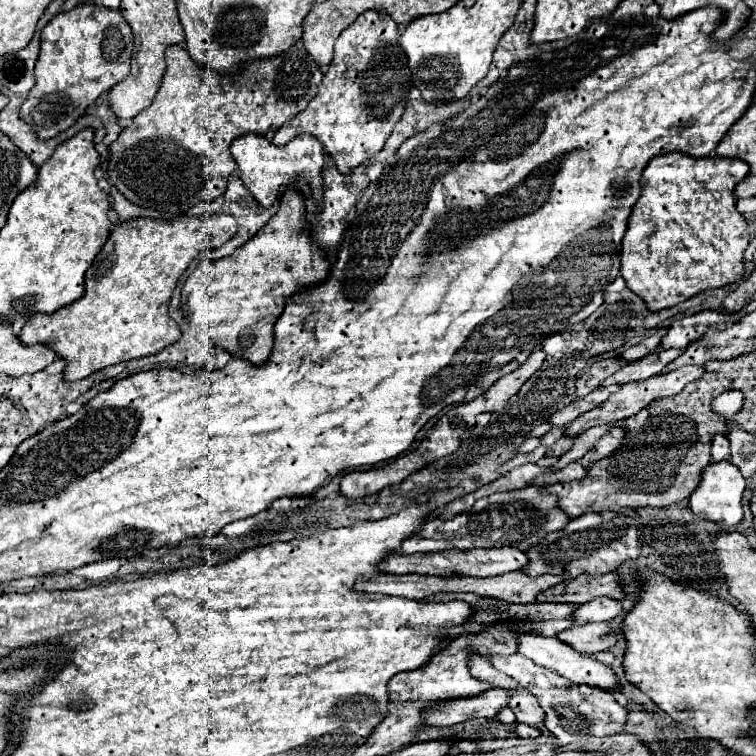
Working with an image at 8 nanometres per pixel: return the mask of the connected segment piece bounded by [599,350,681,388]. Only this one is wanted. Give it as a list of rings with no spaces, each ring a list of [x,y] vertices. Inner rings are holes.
[[[665,350],[665,352],[653,352],[641,360],[635,360],[627,366],[623,366],[619,372],[615,372],[613,376],[605,378],[605,382],[601,382],[599,388],[611,386],[611,384],[627,384],[627,382],[637,382],[637,380],[647,380],[655,374],[659,374],[669,362],[673,362],[677,356],[681,354],[681,350]]]

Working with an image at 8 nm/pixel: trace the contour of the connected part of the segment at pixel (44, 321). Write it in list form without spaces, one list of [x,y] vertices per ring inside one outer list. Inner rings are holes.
[[[231,214],[183,216],[171,222],[135,218],[115,224],[111,230],[101,254],[85,274],[85,294],[79,302],[53,314],[33,314],[19,334],[23,344],[43,342],[65,358],[69,364],[63,378],[69,382],[119,362],[155,354],[177,342],[181,330],[169,318],[169,300],[177,280],[199,252],[231,240],[237,234],[237,220]]]

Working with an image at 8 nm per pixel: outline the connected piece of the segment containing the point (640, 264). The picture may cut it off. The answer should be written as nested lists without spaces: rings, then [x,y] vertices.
[[[663,154],[643,170],[645,186],[633,206],[629,228],[621,248],[621,276],[651,312],[671,308],[691,296],[733,284],[745,276],[743,252],[749,244],[749,226],[735,208],[735,186],[749,174],[749,164],[739,158],[687,158],[685,154]]]

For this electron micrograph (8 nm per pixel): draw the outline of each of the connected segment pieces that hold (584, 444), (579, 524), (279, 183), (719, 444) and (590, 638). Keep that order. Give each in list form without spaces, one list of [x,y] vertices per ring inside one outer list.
[[[595,426],[595,428],[589,428],[585,434],[579,434],[579,436],[575,438],[571,450],[565,452],[565,454],[559,458],[559,462],[553,466],[553,470],[561,470],[561,468],[565,468],[567,464],[579,460],[603,434],[609,432],[609,428],[613,428],[613,426]]]
[[[635,510],[583,514],[581,518],[571,520],[565,528],[561,528],[561,530],[557,530],[553,534],[547,534],[545,538],[541,538],[541,542],[537,542],[537,546],[531,546],[529,550],[525,550],[527,564],[521,570],[525,574],[529,574],[531,578],[541,576],[541,574],[557,574],[557,576],[563,576],[565,580],[575,580],[581,574],[595,576],[595,574],[611,572],[619,564],[623,564],[627,560],[635,560],[637,554],[639,554],[639,538],[637,538],[637,522],[635,520],[637,520],[637,512]]]
[[[243,134],[231,144],[231,154],[239,166],[239,176],[245,182],[245,186],[251,190],[251,194],[257,198],[257,202],[263,208],[269,208],[273,200],[279,196],[279,192],[291,184],[297,176],[305,176],[311,184],[313,198],[317,204],[321,204],[321,166],[325,164],[325,152],[317,138],[309,134],[301,134],[293,138],[285,146],[275,146],[273,142],[265,140],[261,134]]]
[[[715,434],[711,440],[711,462],[727,460],[729,456],[729,440],[723,434]]]
[[[607,622],[589,624],[589,626],[573,626],[569,630],[559,632],[557,636],[561,642],[573,646],[575,650],[581,650],[581,654],[611,650],[617,644],[617,638],[611,632]]]

